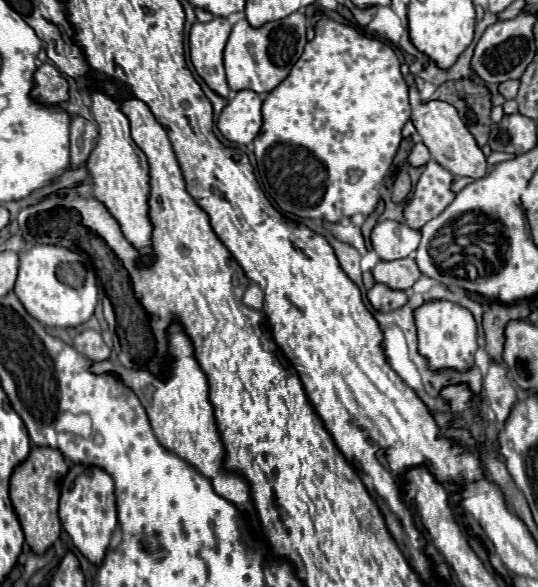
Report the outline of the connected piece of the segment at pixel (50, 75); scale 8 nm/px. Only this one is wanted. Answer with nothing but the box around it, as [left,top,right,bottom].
[32,63,68,105]

